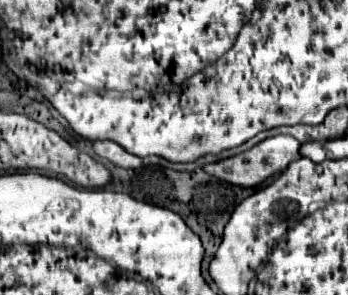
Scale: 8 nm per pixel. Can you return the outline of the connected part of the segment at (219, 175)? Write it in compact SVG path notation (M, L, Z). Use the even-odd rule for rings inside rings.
M278 135L278 137L270 137L270 139L264 139L262 143L254 145L250 151L244 151L244 153L238 153L234 157L228 157L228 159L222 159L218 163L212 163L212 165L204 165L204 171L220 181L226 181L226 183L232 183L232 185L240 185L240 187L256 187L260 185L262 181L266 181L268 177L276 175L276 173L282 173L286 169L286 165L294 159L300 157L300 143L290 137L290 135Z

